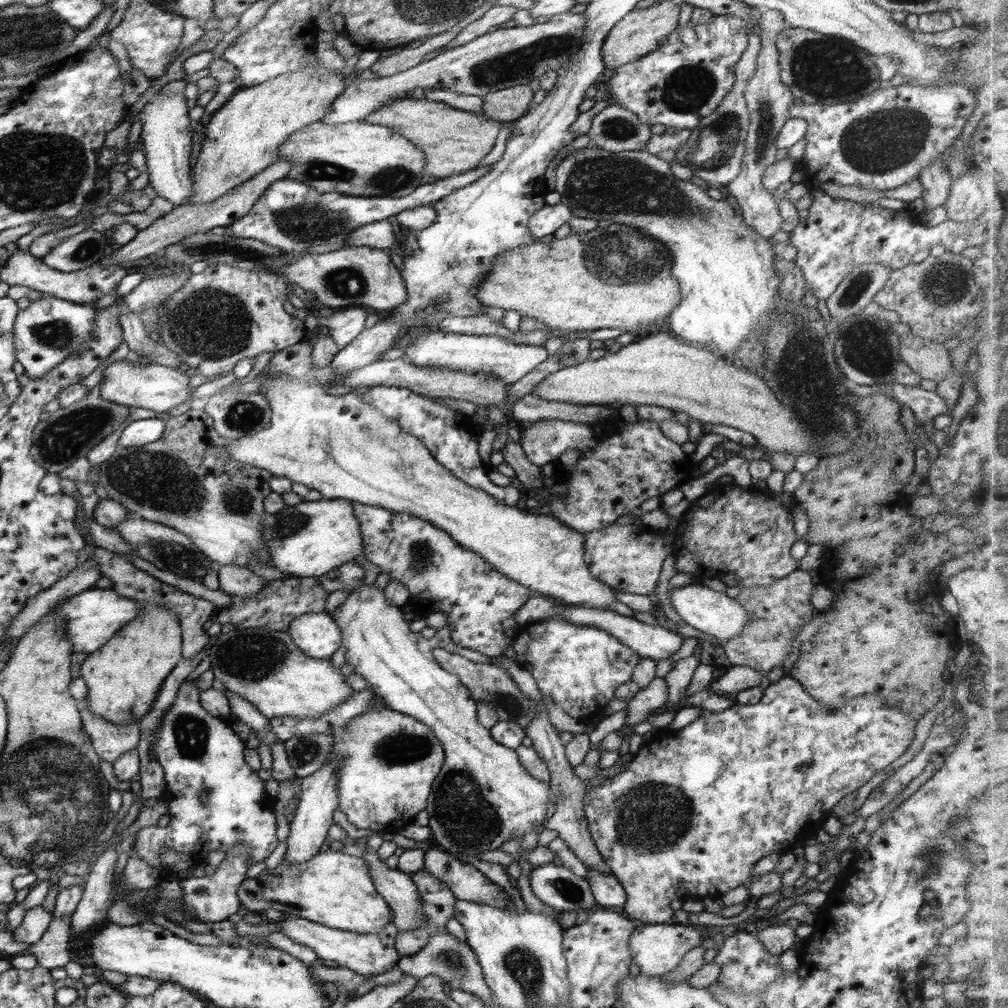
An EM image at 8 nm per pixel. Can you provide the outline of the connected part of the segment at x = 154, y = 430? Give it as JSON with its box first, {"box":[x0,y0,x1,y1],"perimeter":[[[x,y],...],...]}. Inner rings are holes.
{"box":[118,417,166,448],"perimeter":[[[165,417],[146,418],[146,420],[134,420],[127,424],[118,439],[118,448],[140,447],[154,443],[166,429]]]}

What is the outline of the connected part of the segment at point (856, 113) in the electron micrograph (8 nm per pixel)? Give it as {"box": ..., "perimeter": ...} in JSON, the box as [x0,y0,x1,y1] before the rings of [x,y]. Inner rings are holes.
{"box":[789,85,977,190],"perimeter":[[[920,85],[881,86],[878,90],[865,94],[854,102],[804,103],[796,100],[789,110],[789,118],[801,118],[807,122],[806,147],[802,162],[802,172],[806,184],[818,179],[832,181],[838,186],[854,186],[866,190],[894,190],[917,178],[918,173],[928,163],[940,159],[946,148],[961,148],[958,137],[977,107],[975,89],[950,85],[946,94],[938,96],[934,85],[922,88]]]}

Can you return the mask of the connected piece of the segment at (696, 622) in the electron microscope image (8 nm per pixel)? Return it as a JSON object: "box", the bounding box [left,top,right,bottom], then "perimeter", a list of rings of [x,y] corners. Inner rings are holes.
{"box":[670,581,751,644],"perimeter":[[[701,581],[680,587],[670,585],[670,588],[670,604],[678,616],[686,624],[694,626],[696,630],[713,635],[719,644],[738,636],[751,620],[750,613],[735,598],[731,598],[726,593],[714,591],[703,585]]]}

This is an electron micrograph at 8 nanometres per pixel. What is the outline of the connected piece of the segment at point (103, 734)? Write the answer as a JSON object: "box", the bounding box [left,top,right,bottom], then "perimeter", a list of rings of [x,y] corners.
{"box":[80,703,141,762],"perimeter":[[[80,703],[83,726],[91,735],[95,751],[102,760],[116,762],[129,750],[134,750],[139,745],[141,730],[138,722],[116,726],[87,709],[87,703]]]}

